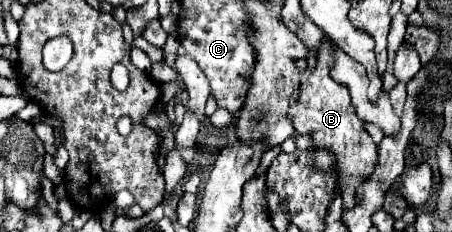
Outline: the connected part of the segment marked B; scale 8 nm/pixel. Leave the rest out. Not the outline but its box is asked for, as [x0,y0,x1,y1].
[289,41,377,211]

